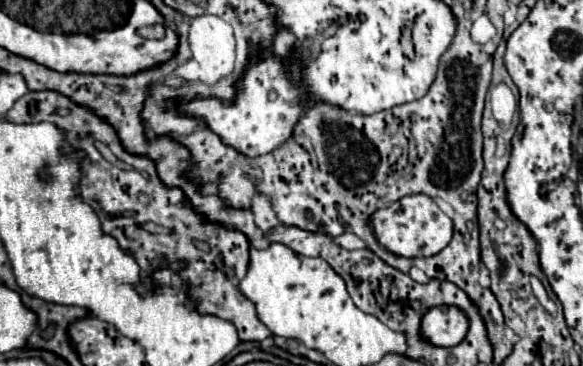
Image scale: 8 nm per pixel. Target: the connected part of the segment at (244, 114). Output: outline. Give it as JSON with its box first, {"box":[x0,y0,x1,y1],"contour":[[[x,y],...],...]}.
{"box":[180,51,304,157],"contour":[[[266,51],[260,55],[260,61],[254,61],[244,77],[238,83],[238,93],[232,105],[224,105],[220,99],[194,99],[190,103],[180,105],[180,111],[192,117],[200,117],[208,123],[208,127],[222,137],[226,145],[232,145],[236,151],[258,157],[280,147],[290,135],[304,111],[304,105],[292,105],[294,99],[302,95],[302,87],[290,83],[288,75],[282,69],[282,61]]]}

